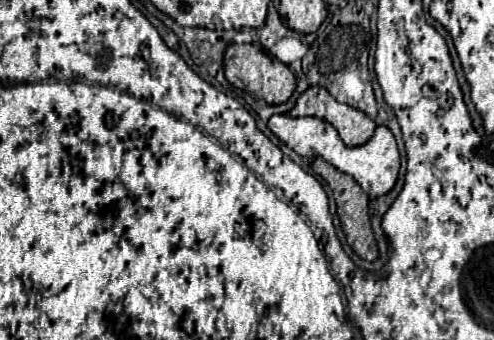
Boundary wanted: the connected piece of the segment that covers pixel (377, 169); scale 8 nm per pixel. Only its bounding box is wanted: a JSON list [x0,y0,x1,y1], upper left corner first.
[269,115,399,199]

